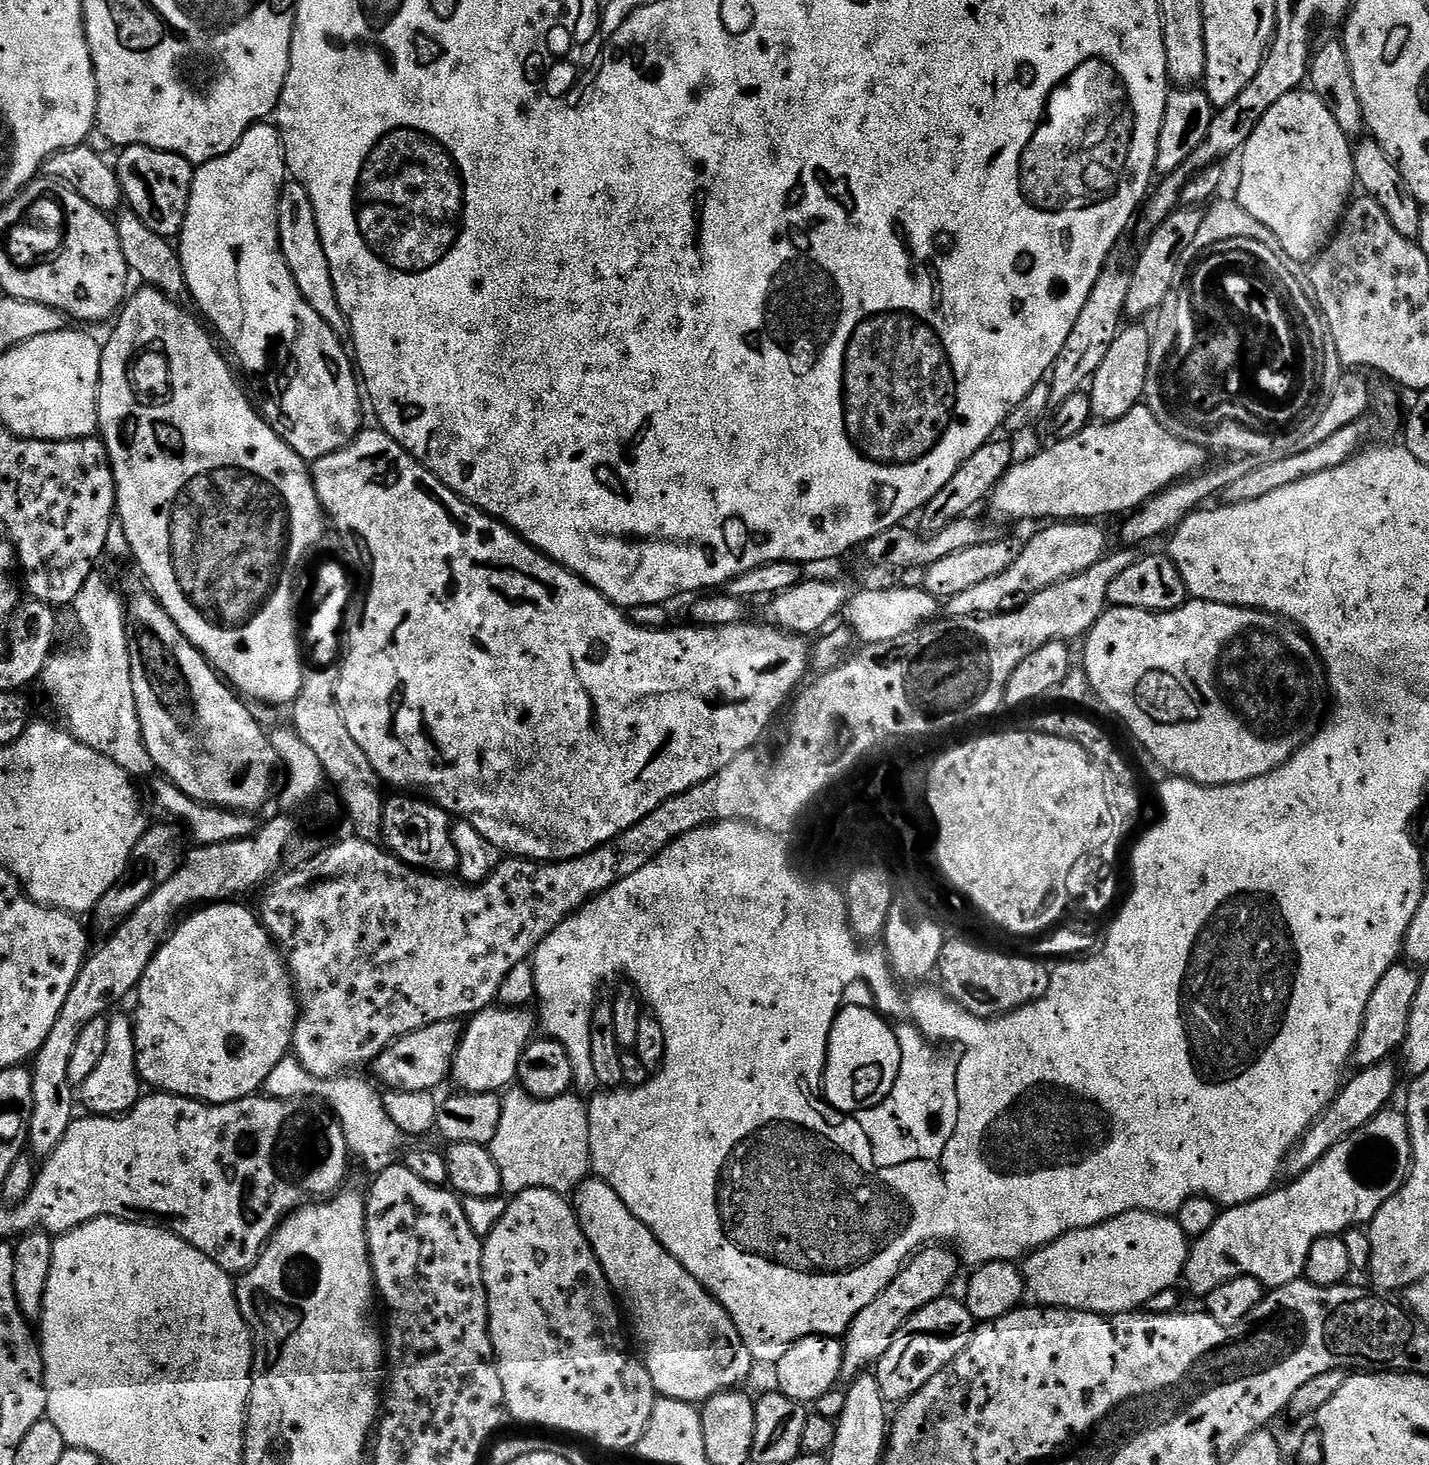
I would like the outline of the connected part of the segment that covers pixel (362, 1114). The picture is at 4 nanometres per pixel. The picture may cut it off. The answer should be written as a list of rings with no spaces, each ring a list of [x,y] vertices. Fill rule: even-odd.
[[[289,1054],[282,1062],[278,1062],[278,1066],[274,1066],[274,1070],[270,1070],[266,1092],[275,1100],[289,1100],[302,1096],[315,1098],[327,1105],[344,1131],[349,1153],[355,1159],[357,1156],[369,1168],[369,1173],[375,1174],[397,1163],[398,1153],[411,1149],[414,1141],[408,1132],[398,1130],[398,1126],[394,1126],[393,1120],[390,1119],[390,1114],[386,1114],[383,1095],[379,1091],[376,1093],[377,1085],[371,1079],[363,1080],[356,1075],[360,1074],[331,1076],[329,1080],[323,1080],[310,1074],[298,1063],[295,1055]]]

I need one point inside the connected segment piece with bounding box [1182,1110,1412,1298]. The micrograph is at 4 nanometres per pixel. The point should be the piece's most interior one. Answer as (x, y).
(1268, 1239)

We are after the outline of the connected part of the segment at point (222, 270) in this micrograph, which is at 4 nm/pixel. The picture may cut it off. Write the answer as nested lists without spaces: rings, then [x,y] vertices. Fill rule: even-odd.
[[[261,122],[255,124],[226,154],[214,158],[210,162],[199,165],[195,169],[192,178],[192,189],[190,190],[190,202],[188,203],[188,213],[184,219],[184,228],[178,237],[178,253],[180,255],[182,270],[185,274],[185,286],[187,295],[192,296],[194,303],[200,307],[199,315],[214,329],[215,335],[228,343],[230,351],[236,355],[236,360],[252,375],[252,380],[256,383],[256,388],[260,391],[260,396],[264,399],[262,415],[277,434],[295,450],[303,460],[315,462],[326,458],[326,454],[334,454],[338,450],[346,447],[355,436],[360,435],[362,425],[360,425],[360,396],[362,400],[362,388],[358,383],[358,372],[354,367],[353,357],[349,349],[344,344],[341,337],[318,314],[314,314],[314,306],[302,298],[302,290],[294,282],[294,274],[290,274],[290,266],[286,266],[286,258],[280,249],[280,231],[278,230],[278,198],[280,189],[286,183],[288,176],[288,165],[284,162],[284,145],[280,142],[280,130],[272,122]]]

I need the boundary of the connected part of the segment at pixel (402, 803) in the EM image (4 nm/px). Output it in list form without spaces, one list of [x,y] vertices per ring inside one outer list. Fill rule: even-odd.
[[[408,794],[384,801],[383,843],[387,851],[401,864],[413,870],[423,870],[429,874],[452,874],[456,872],[456,851],[452,845],[450,816],[442,808],[424,798],[413,798]]]

